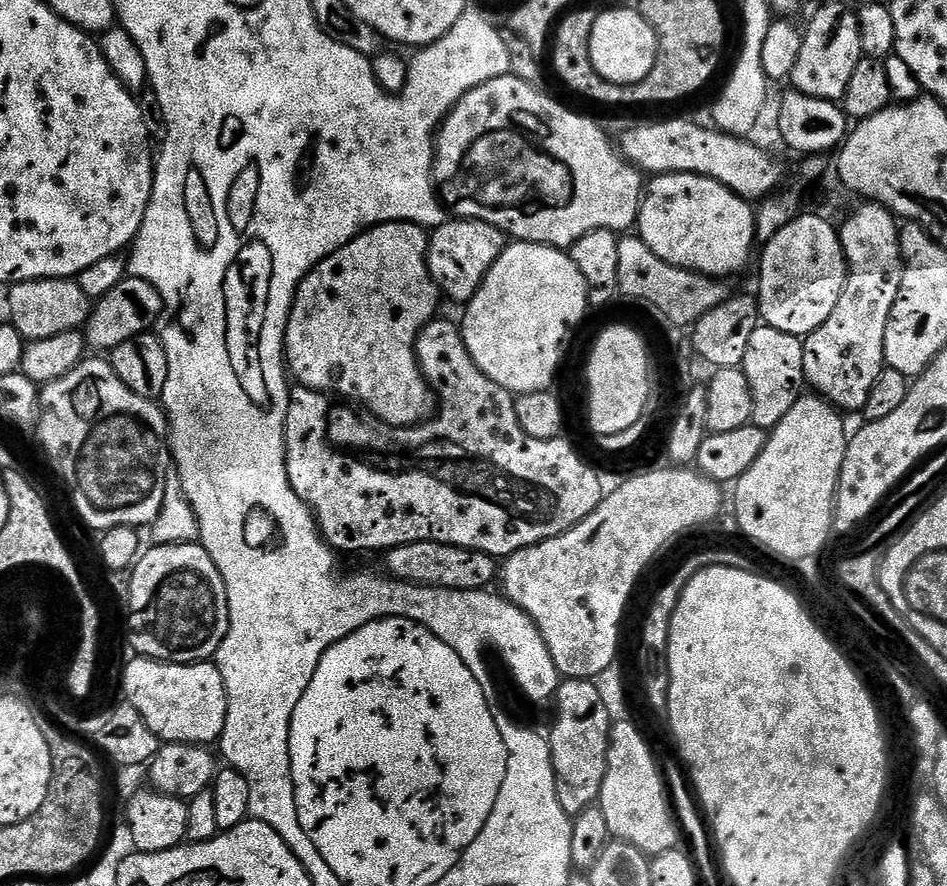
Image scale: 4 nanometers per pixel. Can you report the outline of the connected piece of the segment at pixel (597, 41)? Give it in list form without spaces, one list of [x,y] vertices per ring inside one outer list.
[[[612,8],[600,17],[593,19],[588,33],[588,56],[592,60],[592,69],[610,84],[637,84],[642,82],[654,70],[656,55],[660,53],[660,42],[656,38],[656,29],[646,22],[644,12],[635,12],[632,8]]]

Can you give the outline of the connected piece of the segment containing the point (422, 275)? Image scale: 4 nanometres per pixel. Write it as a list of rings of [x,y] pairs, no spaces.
[[[406,220],[389,224],[373,224],[371,228],[363,229],[360,235],[354,237],[349,244],[342,246],[334,254],[330,254],[303,280],[300,289],[296,292],[292,312],[288,315],[288,329],[284,335],[286,368],[294,377],[297,385],[310,388],[314,392],[335,394],[337,397],[345,396],[348,399],[345,401],[363,406],[373,416],[377,416],[381,422],[395,428],[414,428],[416,425],[432,419],[438,408],[438,397],[433,392],[431,384],[424,376],[424,369],[421,368],[420,362],[416,358],[416,337],[430,321],[437,319],[439,312],[436,311],[440,308],[440,300],[442,301],[440,287],[434,282],[428,269],[429,239],[429,233],[425,229],[418,224],[409,224]]]

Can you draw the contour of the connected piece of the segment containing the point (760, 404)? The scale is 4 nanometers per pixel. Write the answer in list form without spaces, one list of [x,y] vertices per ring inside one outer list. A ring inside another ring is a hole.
[[[762,326],[754,330],[750,337],[750,347],[746,349],[743,365],[746,382],[750,382],[752,395],[752,423],[757,428],[771,430],[790,414],[790,406],[798,402],[805,391],[804,341],[794,334]]]

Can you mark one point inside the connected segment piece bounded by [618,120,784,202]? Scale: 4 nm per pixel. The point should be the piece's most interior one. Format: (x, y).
(674, 145)

